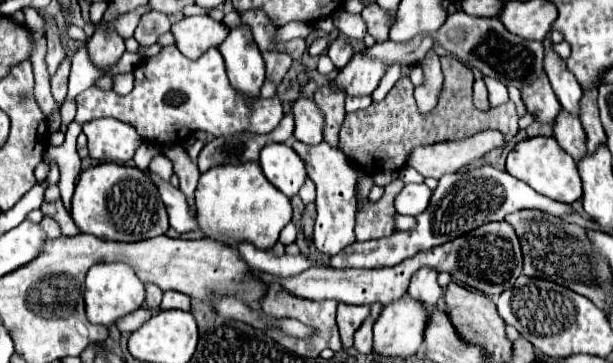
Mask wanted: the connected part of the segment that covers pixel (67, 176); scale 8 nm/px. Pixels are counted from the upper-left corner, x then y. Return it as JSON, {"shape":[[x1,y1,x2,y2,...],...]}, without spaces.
{"shape":[[72,122,68,126,64,144,62,146,48,146,44,152,44,160,48,164,52,160,56,160,60,166,58,188,60,188,60,196,62,196,62,202,68,212,70,212,70,202,72,202,72,194,74,194,74,182,80,174,80,156,76,152,76,138,80,132,82,132,82,126]]}

